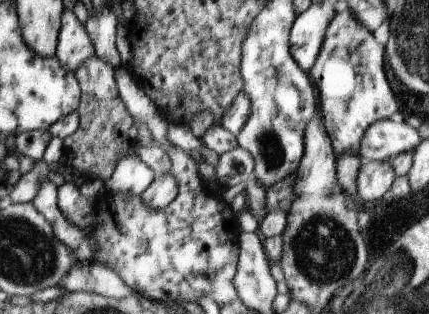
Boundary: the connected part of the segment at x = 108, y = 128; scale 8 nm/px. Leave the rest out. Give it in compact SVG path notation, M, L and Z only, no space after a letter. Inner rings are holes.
M97 55L87 58L75 72L79 82L82 98L77 113L79 114L78 130L63 140L66 152L73 152L71 167L77 169L84 178L100 179L106 183L113 175L117 162L134 143L133 118L129 115L120 98L115 69L106 64Z

